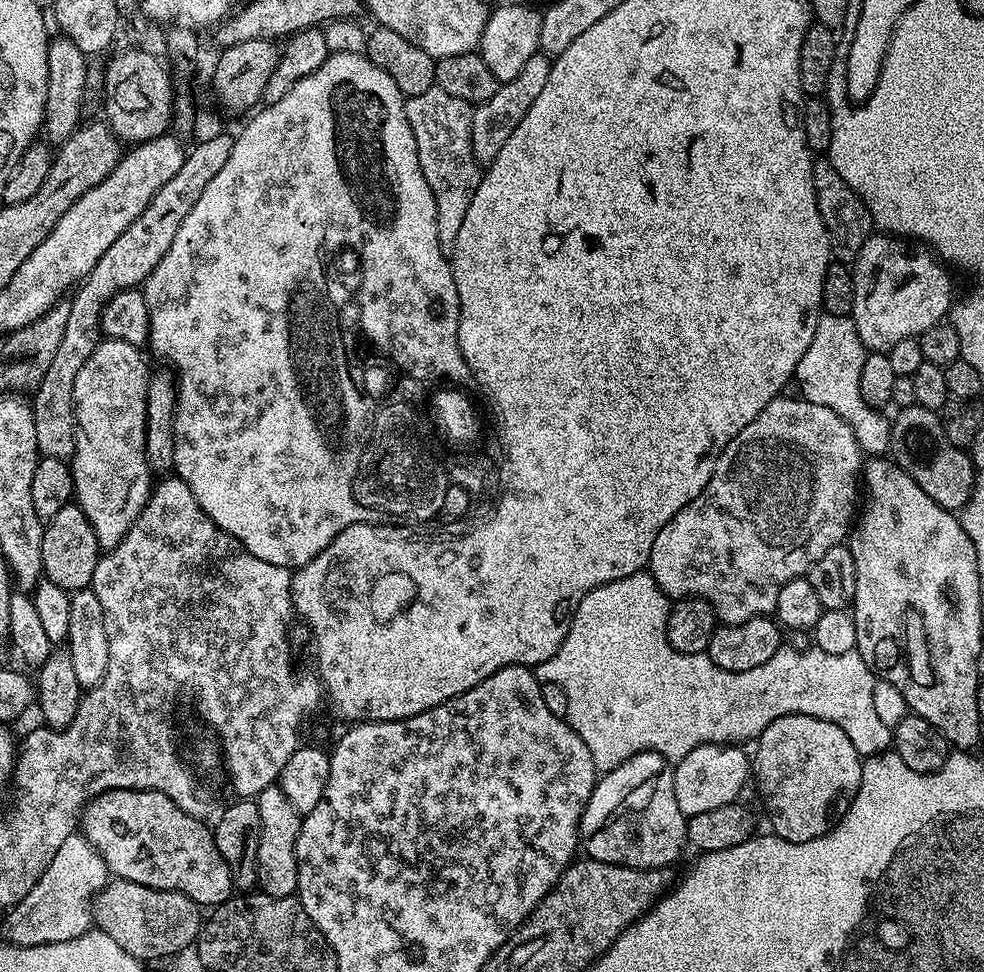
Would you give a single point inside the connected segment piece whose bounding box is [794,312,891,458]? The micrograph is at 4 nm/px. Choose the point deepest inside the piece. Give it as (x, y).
(828, 375)

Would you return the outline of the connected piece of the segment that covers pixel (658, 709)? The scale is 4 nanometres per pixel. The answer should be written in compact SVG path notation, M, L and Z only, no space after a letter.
M647 570L635 572L626 578L618 578L614 582L606 582L602 586L590 590L590 594L586 594L586 598L582 598L582 602L576 607L576 613L570 622L570 630L566 634L562 646L558 646L556 653L546 662L535 665L534 671L537 680L549 684L557 684L562 686L562 690L566 690L566 702L568 703L567 722L576 731L578 738L582 738L582 742L586 742L586 750L590 750L590 758L594 758L594 766L597 773L603 774L614 770L622 762L626 762L639 752L657 752L665 760L675 762L686 758L686 754L690 754L690 750L694 750L703 744L739 745L741 742L744 742L740 740L752 742L755 741L759 732L766 730L766 726L770 726L770 722L774 722L783 716L813 716L814 718L822 718L826 722L834 722L846 734L846 738L850 738L850 742L854 742L854 746L861 758L876 756L879 752L889 751L893 747L893 729L887 728L878 719L878 713L874 710L876 676L870 680L868 680L868 676L824 676L824 668L832 668L832 660L836 660L836 654L826 654L821 648L815 646L809 646L805 652L799 652L796 648L782 646L774 654L774 658L770 658L770 662L762 662L762 666L758 666L756 670L742 670L741 672L722 670L718 666L714 666L714 662L710 662L710 658L703 652L682 654L668 645L667 640L664 638L664 625L668 622L669 607L669 597L665 596L662 589L658 586L658 582L654 582L652 573Z

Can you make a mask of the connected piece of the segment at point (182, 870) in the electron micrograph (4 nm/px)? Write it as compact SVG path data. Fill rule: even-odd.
M112 790L88 801L78 821L79 831L98 850L115 879L138 882L158 890L186 894L195 904L224 904L233 895L230 870L218 854L212 828L186 814L166 794L150 790Z

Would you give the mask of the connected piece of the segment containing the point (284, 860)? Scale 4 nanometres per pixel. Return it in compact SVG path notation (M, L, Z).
M279 786L262 790L255 797L258 806L258 818L262 818L262 834L258 834L258 878L259 891L274 898L296 896L298 886L298 862L296 861L296 843L300 833L302 814L290 806L286 794Z

